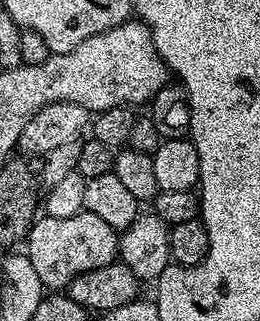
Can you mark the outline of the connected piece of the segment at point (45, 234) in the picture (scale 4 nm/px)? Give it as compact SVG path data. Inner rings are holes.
M85 210L73 214L73 218L53 218L43 214L32 224L25 241L25 255L29 262L33 262L33 270L37 270L37 278L41 278L44 289L63 290L81 274L89 270L97 270L101 266L109 266L116 263L119 255L120 233L109 222L97 218L97 214L89 214Z

